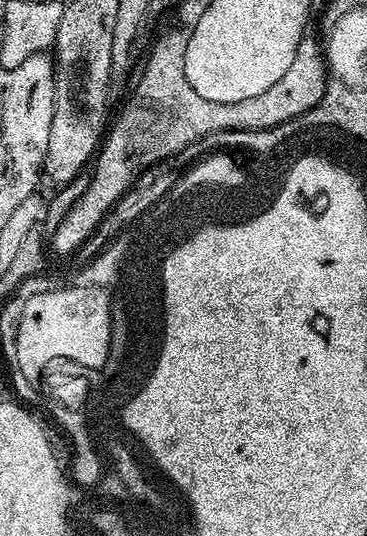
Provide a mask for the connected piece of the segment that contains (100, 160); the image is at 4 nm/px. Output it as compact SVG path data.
M173 32L167 40L156 39L151 48L151 57L139 76L139 85L131 96L131 101L123 108L123 113L110 125L97 155L94 157L95 173L91 181L74 199L79 204L79 222L75 222L75 240L65 240L65 246L59 246L54 255L59 258L70 257L73 246L78 248L95 233L97 226L107 216L107 204L123 188L127 187L131 178L137 178L136 172L148 168L197 142L205 134L213 134L221 130L237 130L263 132L267 128L276 129L291 119L305 115L321 102L327 89L329 67L325 59L324 49L311 38L304 38L299 43L297 54L293 54L293 66L271 92L263 92L263 96L255 96L255 100L243 100L243 104L235 104L235 108L215 108L215 104L207 104L207 100L199 100L191 88L187 88L185 75L185 52L183 51L183 32Z

